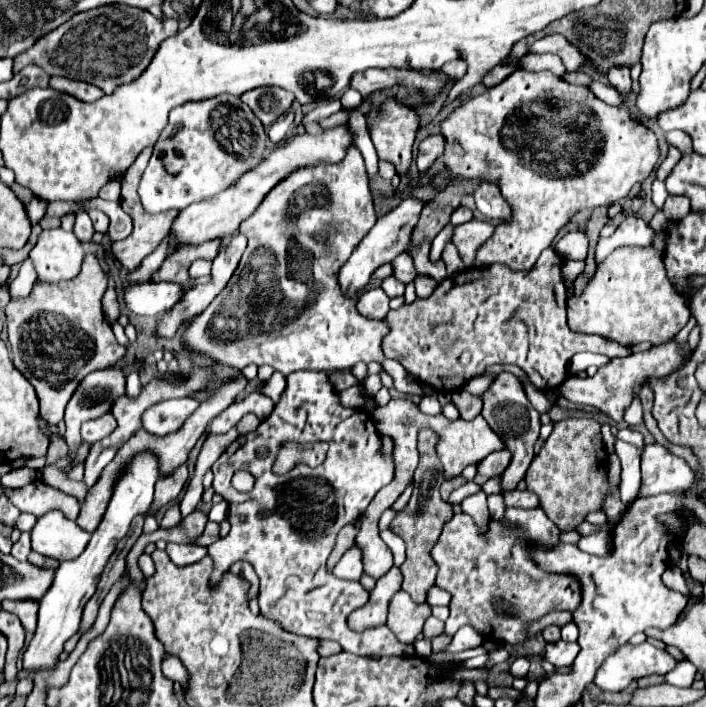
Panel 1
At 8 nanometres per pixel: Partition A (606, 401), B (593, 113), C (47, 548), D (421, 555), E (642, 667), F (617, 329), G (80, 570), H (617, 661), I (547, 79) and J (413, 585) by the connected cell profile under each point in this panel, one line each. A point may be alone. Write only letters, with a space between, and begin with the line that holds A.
A
B I
C
D J
E H
F
G

